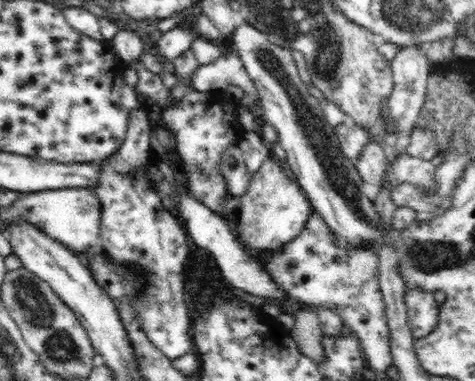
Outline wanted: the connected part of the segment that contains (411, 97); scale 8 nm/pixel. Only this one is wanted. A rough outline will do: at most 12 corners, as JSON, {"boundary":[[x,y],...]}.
{"boundary":[[401,48],[390,63],[387,105],[395,131],[381,141],[386,173],[411,142],[432,74],[425,49]]}

